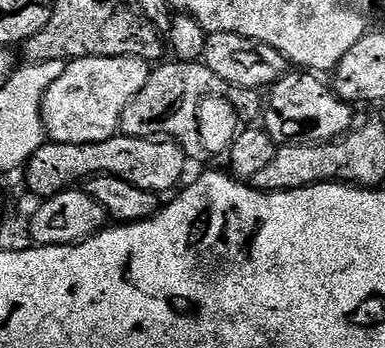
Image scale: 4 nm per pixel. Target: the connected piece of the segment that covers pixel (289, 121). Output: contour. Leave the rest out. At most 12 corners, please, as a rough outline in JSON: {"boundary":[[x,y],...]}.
{"boundary":[[310,70],[271,85],[261,124],[276,142],[325,144],[356,109]]}

